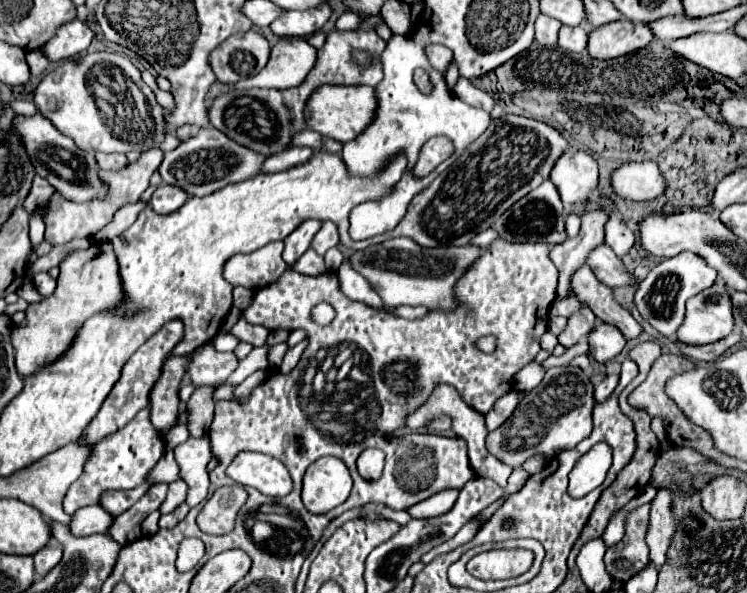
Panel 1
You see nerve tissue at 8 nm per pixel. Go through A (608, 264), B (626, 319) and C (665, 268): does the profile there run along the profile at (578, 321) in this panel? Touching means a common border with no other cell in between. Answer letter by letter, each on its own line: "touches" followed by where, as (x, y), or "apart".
A: apart
B: touches (590, 309)
C: apart

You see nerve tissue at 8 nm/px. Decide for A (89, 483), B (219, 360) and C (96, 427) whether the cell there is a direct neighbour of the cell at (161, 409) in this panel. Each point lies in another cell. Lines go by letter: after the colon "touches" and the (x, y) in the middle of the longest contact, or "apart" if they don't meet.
A: touches (150, 420)
B: touches (186, 366)
C: touches (156, 380)

